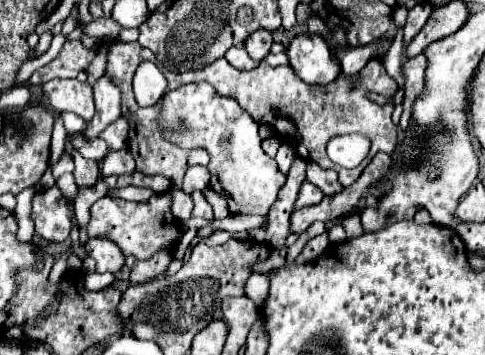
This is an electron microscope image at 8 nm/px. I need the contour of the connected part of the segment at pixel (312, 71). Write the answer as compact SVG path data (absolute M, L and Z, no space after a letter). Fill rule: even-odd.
M297 35L287 47L289 65L309 85L331 83L341 67L327 41L319 35Z

